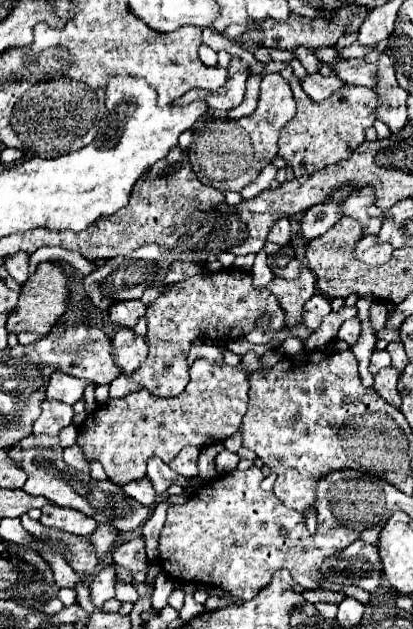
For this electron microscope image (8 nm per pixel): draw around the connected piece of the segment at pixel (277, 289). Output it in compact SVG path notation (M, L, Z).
M302 263L300 265L300 277L296 281L286 281L280 277L274 277L266 289L276 295L280 307L284 309L284 321L286 327L294 327L302 323L302 311L304 311L304 303L314 295L314 275L312 271Z

